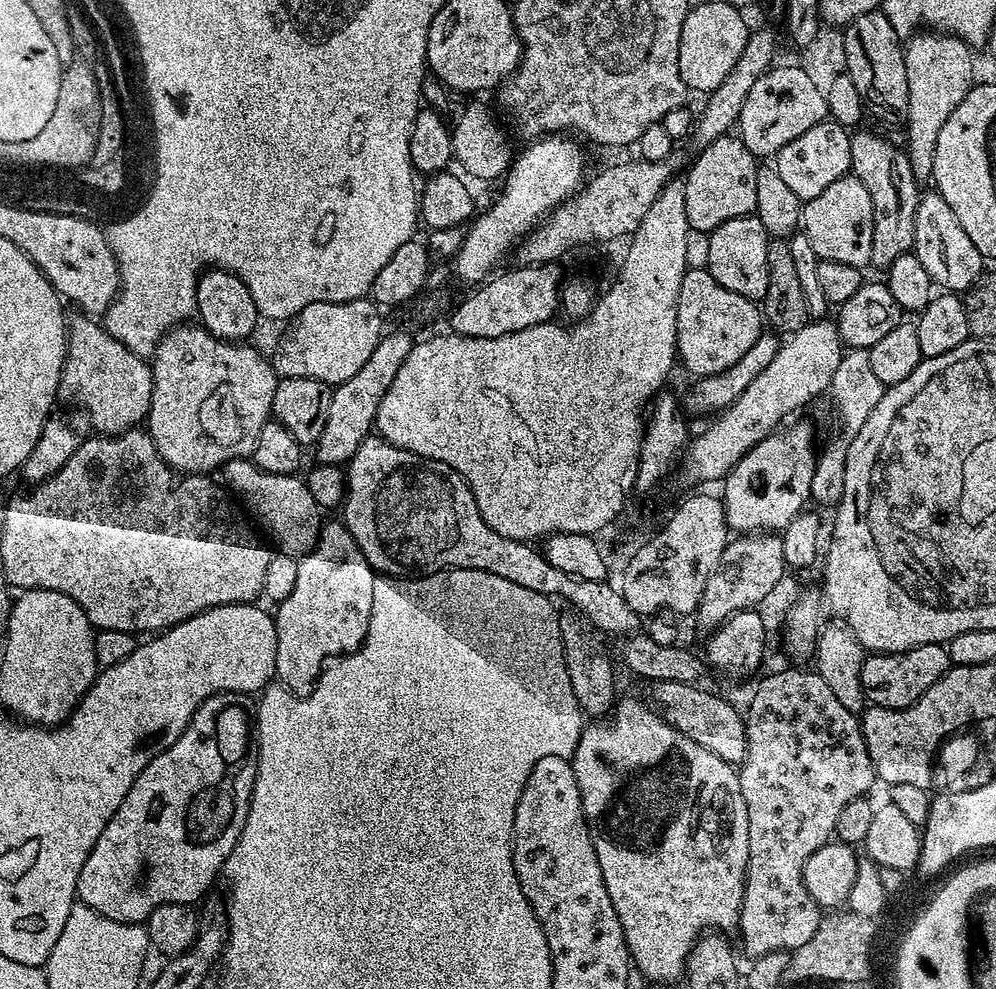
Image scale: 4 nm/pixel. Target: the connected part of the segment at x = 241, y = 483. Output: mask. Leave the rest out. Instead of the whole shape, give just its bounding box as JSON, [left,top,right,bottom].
[222,458,322,558]

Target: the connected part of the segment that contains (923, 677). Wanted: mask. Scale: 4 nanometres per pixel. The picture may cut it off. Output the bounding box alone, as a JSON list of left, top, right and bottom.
[861,644,950,708]

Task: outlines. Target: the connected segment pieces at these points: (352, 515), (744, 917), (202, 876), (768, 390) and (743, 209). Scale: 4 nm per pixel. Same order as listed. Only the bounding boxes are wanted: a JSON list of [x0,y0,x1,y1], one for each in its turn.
[[342,434,634,637],[738,670,878,957],[76,692,258,924],[678,319,846,484],[683,134,758,232]]

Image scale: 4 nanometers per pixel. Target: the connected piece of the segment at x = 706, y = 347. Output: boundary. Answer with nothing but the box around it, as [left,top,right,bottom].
[676,268,762,377]

